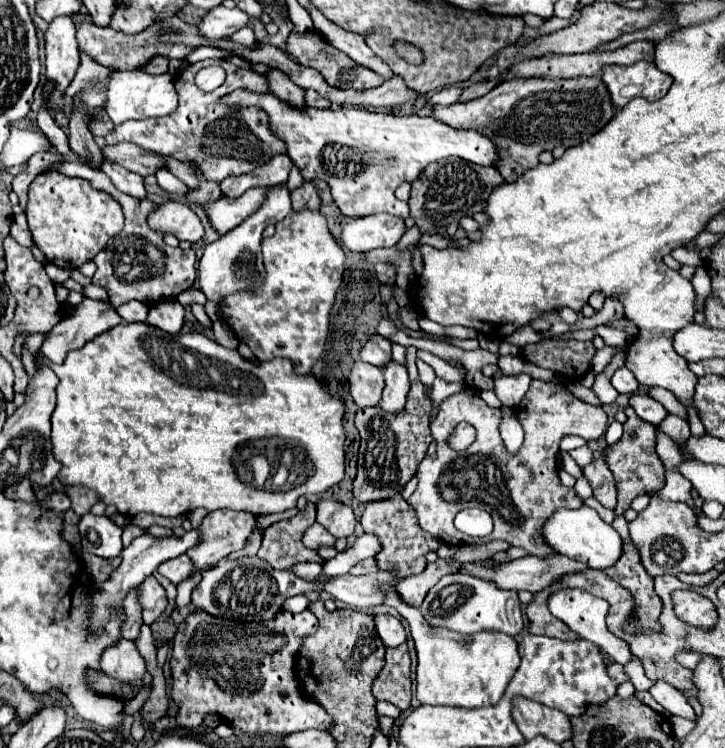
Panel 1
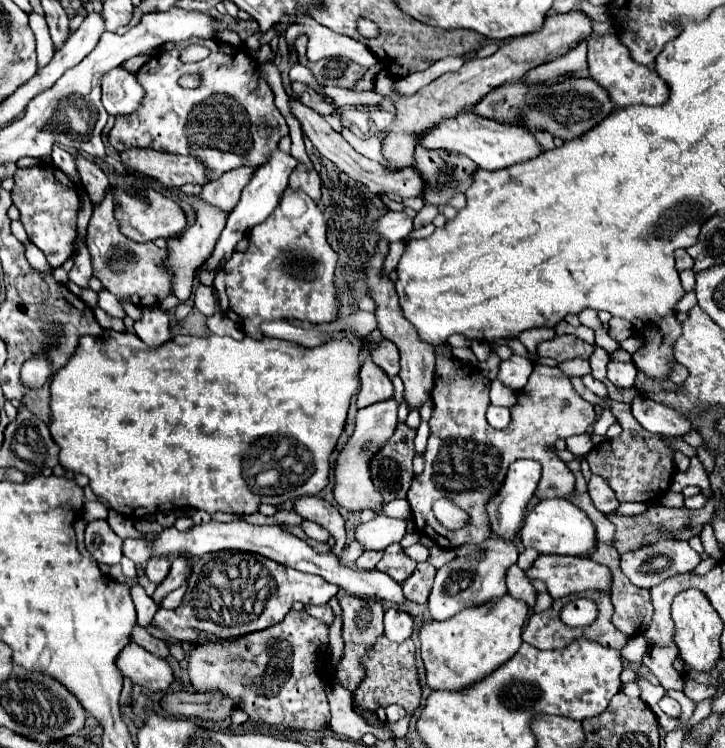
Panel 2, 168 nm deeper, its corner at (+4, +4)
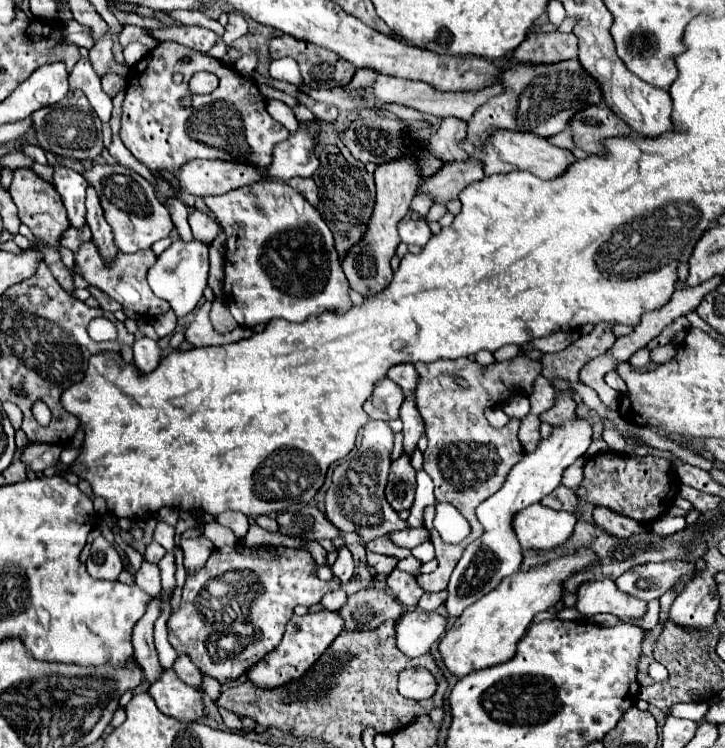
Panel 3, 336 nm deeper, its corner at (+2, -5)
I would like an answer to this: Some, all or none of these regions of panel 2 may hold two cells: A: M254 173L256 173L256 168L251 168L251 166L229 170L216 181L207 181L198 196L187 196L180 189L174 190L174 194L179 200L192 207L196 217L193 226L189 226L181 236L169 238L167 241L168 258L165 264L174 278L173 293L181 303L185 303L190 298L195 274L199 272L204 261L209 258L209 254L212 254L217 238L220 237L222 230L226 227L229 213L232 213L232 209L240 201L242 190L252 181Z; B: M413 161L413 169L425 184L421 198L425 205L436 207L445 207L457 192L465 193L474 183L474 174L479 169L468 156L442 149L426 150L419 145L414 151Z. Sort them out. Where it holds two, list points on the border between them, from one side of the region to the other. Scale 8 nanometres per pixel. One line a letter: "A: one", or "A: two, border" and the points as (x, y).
A: two, border (199, 196), (214, 205), (228, 213)
B: one

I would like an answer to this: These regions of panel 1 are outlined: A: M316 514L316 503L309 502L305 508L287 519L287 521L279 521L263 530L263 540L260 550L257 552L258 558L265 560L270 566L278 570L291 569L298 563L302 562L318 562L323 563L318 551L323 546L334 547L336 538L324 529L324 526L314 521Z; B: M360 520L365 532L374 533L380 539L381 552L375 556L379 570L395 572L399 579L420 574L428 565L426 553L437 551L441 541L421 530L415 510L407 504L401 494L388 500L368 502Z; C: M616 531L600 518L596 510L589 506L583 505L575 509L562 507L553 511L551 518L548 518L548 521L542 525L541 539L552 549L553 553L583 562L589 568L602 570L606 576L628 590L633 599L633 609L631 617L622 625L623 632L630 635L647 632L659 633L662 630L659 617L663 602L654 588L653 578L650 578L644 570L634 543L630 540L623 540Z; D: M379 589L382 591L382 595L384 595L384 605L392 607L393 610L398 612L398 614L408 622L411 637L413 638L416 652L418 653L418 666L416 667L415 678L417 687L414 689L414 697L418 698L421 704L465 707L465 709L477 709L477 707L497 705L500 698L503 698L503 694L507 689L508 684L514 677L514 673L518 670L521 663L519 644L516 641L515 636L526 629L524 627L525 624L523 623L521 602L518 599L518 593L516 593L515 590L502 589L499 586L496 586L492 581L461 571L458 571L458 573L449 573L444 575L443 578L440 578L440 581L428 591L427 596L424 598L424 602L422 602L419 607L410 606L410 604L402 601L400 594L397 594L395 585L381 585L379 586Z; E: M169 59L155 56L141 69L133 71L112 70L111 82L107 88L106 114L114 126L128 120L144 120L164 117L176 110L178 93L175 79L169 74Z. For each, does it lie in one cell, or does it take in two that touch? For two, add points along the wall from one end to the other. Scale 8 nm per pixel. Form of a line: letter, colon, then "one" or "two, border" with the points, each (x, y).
A: two, border (313, 520), (303, 532), (301, 541), (317, 551)
B: one
C: two, border (623, 540), (622, 552), (616, 561), (602, 570)
D: two, border (419, 607), (421, 614), (431, 625), (466, 634), (491, 629), (514, 637)
E: two, border (140, 69), (151, 74), (167, 73)

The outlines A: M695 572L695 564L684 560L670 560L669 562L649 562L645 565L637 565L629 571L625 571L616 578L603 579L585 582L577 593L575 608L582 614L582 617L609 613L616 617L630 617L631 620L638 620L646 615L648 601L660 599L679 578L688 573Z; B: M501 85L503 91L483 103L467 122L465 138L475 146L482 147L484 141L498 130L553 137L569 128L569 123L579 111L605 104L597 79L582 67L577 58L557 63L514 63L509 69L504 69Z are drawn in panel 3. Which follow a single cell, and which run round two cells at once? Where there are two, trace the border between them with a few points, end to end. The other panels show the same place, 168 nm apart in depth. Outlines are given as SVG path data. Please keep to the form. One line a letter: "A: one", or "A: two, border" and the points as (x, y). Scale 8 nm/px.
A: two, border (615, 580), (615, 585), (620, 590), (647, 601)
B: one

